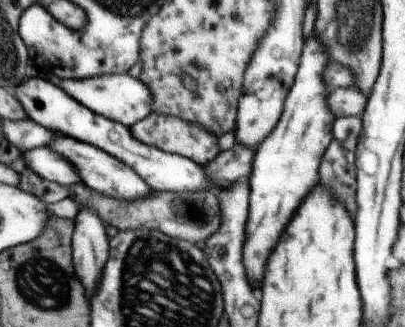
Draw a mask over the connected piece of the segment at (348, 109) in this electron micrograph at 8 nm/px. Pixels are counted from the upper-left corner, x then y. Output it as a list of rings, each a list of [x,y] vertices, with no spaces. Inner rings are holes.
[[[352,86],[338,87],[328,91],[328,109],[335,118],[356,116],[363,113],[368,96]]]

